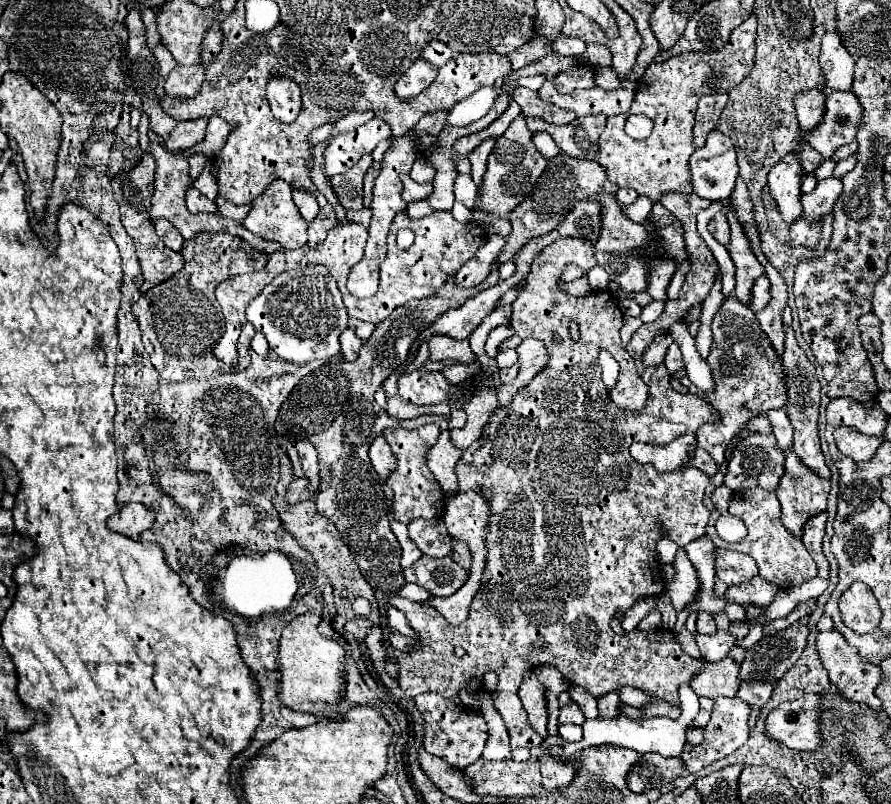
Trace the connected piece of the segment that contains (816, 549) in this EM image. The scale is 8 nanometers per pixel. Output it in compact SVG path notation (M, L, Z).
M821 511L813 517L809 517L803 525L803 545L807 547L807 551L811 551L813 561L817 563L819 569L819 577L827 579L829 577L829 563L821 551L821 539L825 535L825 521L827 521L827 511Z

